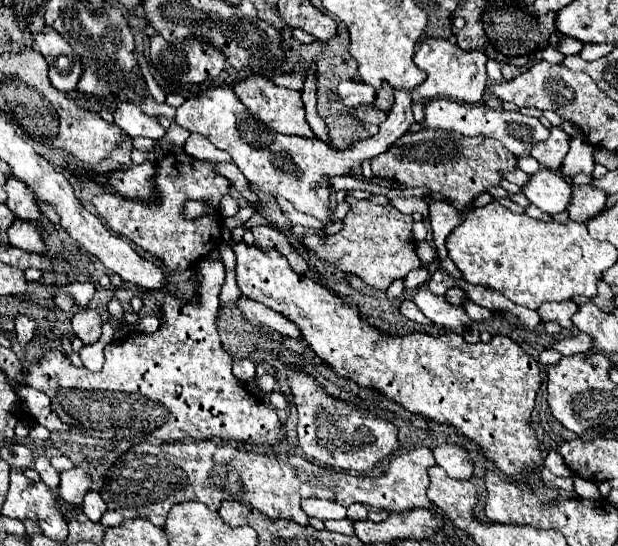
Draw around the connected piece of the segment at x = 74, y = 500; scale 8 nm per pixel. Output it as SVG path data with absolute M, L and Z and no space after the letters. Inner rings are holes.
M72 468L60 474L60 486L58 496L72 506L80 506L84 494L90 490L90 476L86 476L84 470Z

